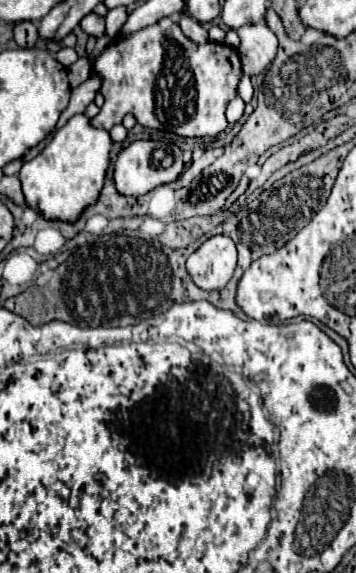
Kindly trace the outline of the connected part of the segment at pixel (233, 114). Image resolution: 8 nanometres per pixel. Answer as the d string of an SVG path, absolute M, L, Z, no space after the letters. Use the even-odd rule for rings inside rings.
M235 97L235 99L229 103L229 107L227 107L227 121L229 121L231 127L241 119L243 111L245 111L245 103L243 103L243 99L241 99L241 97Z

